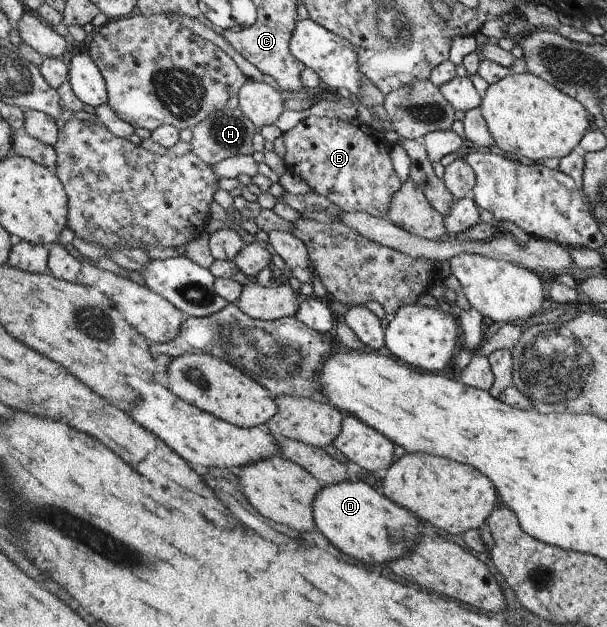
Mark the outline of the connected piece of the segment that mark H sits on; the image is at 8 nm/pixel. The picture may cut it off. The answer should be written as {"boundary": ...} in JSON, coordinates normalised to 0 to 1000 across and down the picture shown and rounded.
{"boundary":[[[369,171],[316,204],[318,222],[313,231],[338,260],[351,263],[379,249],[415,247],[420,241],[417,217],[422,211],[427,211],[422,199],[412,195],[412,190],[405,188],[392,171],[387,174]]]}

